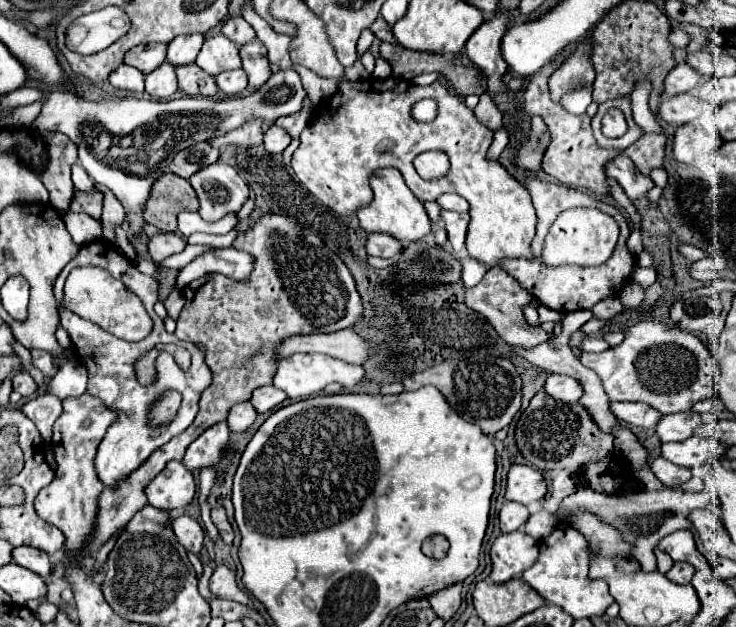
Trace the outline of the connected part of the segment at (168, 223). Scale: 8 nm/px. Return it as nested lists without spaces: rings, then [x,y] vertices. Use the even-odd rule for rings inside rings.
[[[174,173],[160,179],[160,231],[176,231],[176,217],[182,211],[196,211],[196,195],[190,183]]]

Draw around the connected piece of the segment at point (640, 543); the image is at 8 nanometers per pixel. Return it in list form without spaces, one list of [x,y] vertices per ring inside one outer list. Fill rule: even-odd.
[[[582,487],[564,499],[560,509],[584,507],[586,511],[598,515],[602,521],[614,525],[624,535],[624,539],[634,545],[634,557],[636,557],[636,561],[640,561],[642,569],[654,571],[656,569],[654,547],[658,545],[658,541],[674,531],[692,529],[686,515],[692,509],[706,507],[706,499],[712,501],[712,497],[704,491],[702,493],[684,493],[682,489],[664,489],[664,491],[654,491],[654,493],[638,491],[638,493],[632,493],[626,497],[626,495],[602,495],[602,493],[596,493],[588,487]]]

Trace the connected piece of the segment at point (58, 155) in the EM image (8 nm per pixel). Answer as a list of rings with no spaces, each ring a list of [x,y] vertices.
[[[48,131],[46,133],[46,145],[50,153],[50,161],[46,167],[46,173],[40,177],[50,193],[50,203],[62,213],[68,211],[72,191],[70,185],[70,167],[78,161],[76,145],[62,133]]]

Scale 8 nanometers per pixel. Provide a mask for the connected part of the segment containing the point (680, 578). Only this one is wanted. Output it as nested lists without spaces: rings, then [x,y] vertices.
[[[676,561],[672,565],[672,569],[666,573],[674,583],[680,583],[680,585],[688,585],[694,577],[694,567],[690,563],[682,563],[682,561]]]

